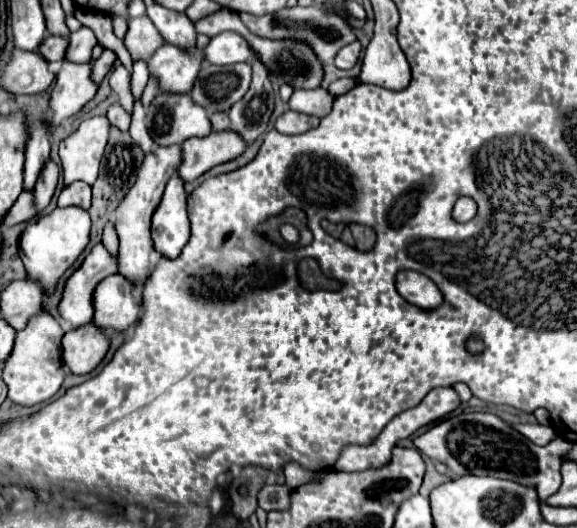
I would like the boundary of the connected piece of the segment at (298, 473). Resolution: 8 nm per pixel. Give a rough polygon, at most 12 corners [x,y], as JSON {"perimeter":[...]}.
{"perimeter":[[286,464],[286,484],[290,488],[306,484],[316,472]]}

